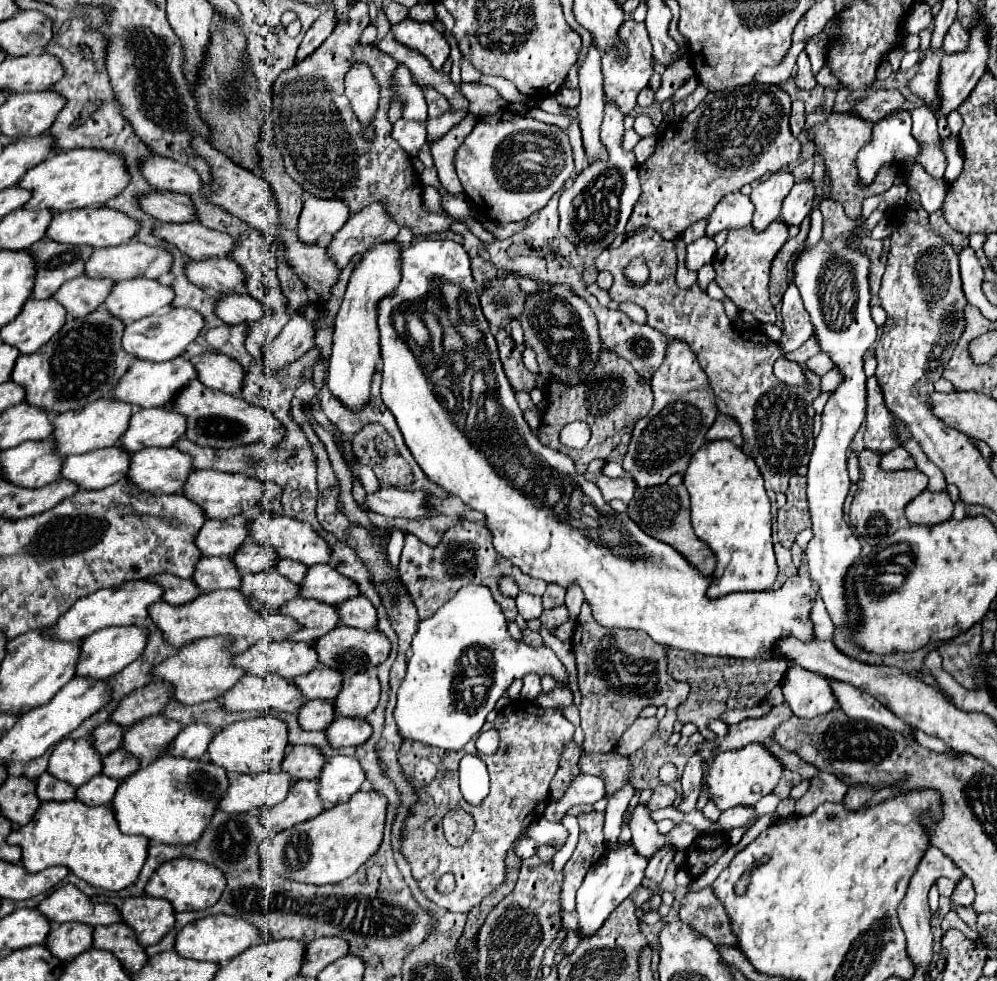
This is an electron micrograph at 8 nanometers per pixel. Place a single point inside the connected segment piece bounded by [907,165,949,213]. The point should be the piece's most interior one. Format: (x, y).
(932, 191)

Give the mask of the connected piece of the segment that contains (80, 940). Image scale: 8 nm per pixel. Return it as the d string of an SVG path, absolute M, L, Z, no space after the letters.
M65 923L61 927L51 927L47 935L47 949L63 961L71 961L79 953L87 951L93 941L93 929L83 923Z

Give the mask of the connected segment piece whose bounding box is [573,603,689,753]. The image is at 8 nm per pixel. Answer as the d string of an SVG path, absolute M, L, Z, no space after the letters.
M583 603L581 615L577 617L577 625L575 625L575 633L573 633L573 653L577 657L577 669L579 669L579 691L581 691L579 715L581 715L581 729L585 733L585 739L583 739L585 753L613 751L621 733L629 725L633 725L633 721L639 717L643 707L665 705L669 709L677 709L689 693L687 683L673 681L671 675L667 673L667 659L665 659L663 645L657 645L643 631L609 631L609 629L601 627L593 619L587 603Z

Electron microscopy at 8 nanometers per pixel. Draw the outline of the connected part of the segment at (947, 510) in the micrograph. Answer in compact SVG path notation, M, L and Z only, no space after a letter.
M923 491L905 509L905 515L911 525L937 525L951 519L951 513L953 513L953 501L949 493L933 495L931 491Z

